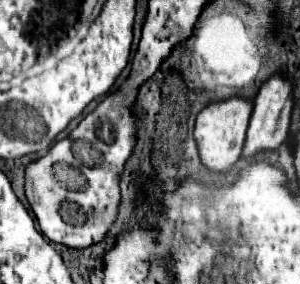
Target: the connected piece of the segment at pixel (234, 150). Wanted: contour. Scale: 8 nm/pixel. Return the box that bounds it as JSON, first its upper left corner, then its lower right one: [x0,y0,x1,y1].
[196,96,254,172]

